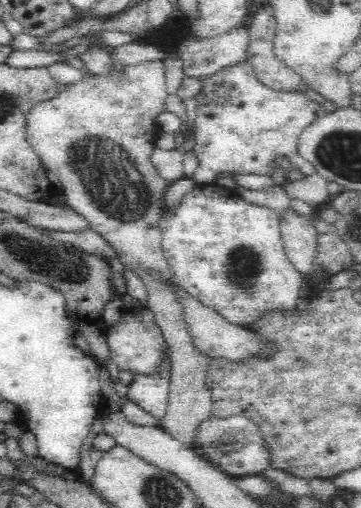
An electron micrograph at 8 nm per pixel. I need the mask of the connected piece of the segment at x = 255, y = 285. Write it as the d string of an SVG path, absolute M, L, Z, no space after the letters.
M216 182L206 186L196 186L186 194L174 214L162 208L162 252L164 258L182 290L198 298L204 306L212 308L228 322L248 328L264 310L298 310L296 302L300 298L304 276L296 272L290 262L282 234L280 234L280 214L266 206L254 206L246 202L236 190L218 186Z

